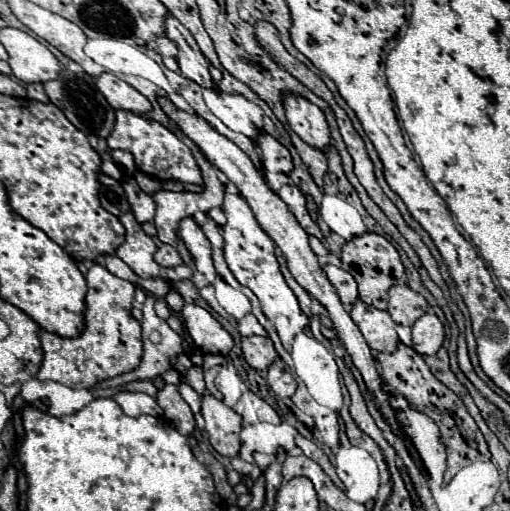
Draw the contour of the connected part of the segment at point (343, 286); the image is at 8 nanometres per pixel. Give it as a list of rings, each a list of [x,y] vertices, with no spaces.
[[[325,264],[323,270],[325,270],[327,278],[331,280],[331,284],[335,286],[341,302],[345,306],[351,306],[357,300],[357,284],[355,284],[353,276],[347,270],[343,270],[343,268],[335,266],[335,264]]]

